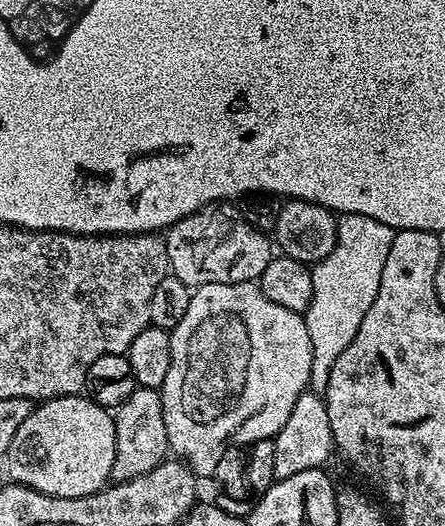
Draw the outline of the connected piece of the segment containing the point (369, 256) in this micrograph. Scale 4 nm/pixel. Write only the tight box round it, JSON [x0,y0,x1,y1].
[304,213,395,393]

